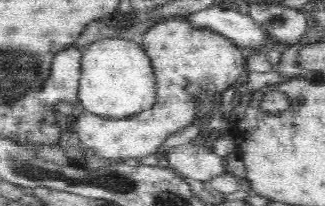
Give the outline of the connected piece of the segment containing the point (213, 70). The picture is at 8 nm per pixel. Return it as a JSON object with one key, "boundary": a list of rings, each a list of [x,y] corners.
{"boundary":[[[178,17],[157,21],[148,27],[144,27],[144,37],[140,47],[151,59],[156,80],[156,103],[151,109],[138,113],[136,116],[124,117],[122,119],[112,119],[104,116],[96,116],[89,112],[84,112],[80,117],[72,117],[68,123],[68,128],[78,135],[80,145],[93,151],[93,155],[103,159],[104,162],[122,162],[122,159],[136,157],[138,159],[157,153],[157,149],[178,129],[190,126],[194,122],[195,115],[200,111],[202,105],[197,105],[193,98],[195,95],[186,92],[186,87],[195,83],[207,89],[203,94],[208,107],[211,106],[210,95],[214,92],[224,91],[228,87],[237,84],[242,86],[243,77],[248,71],[247,52],[240,47],[236,47],[233,41],[226,39],[223,35],[214,30],[200,28],[188,22],[179,20]]]}

